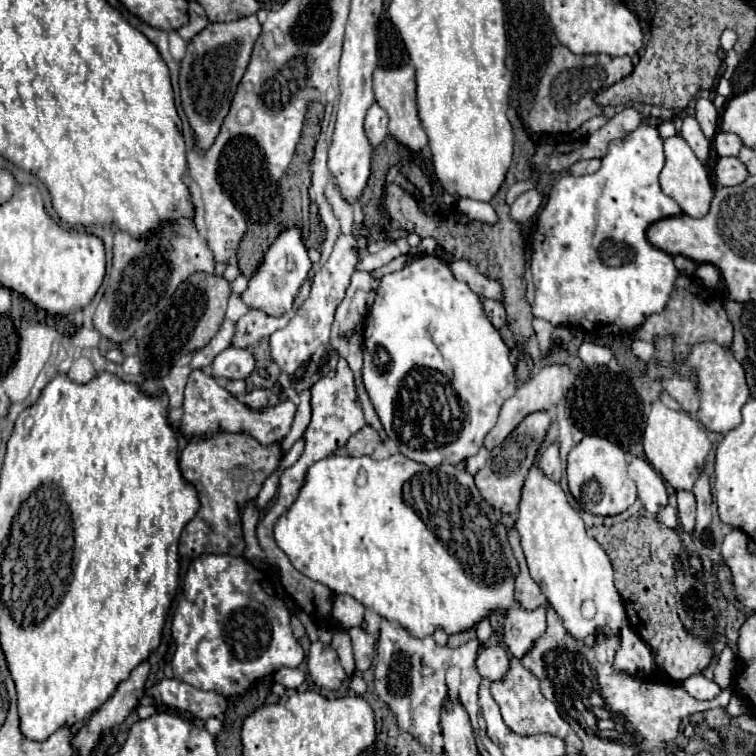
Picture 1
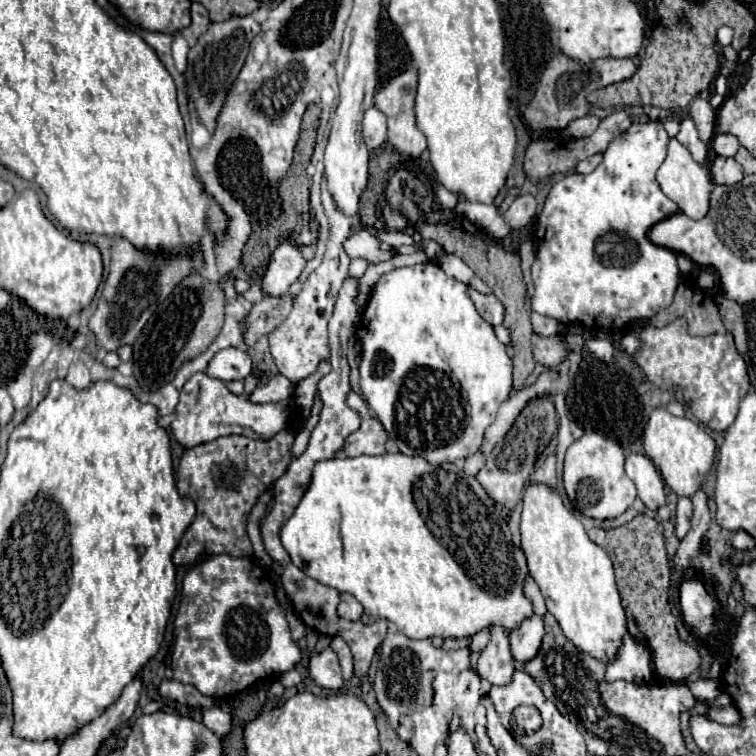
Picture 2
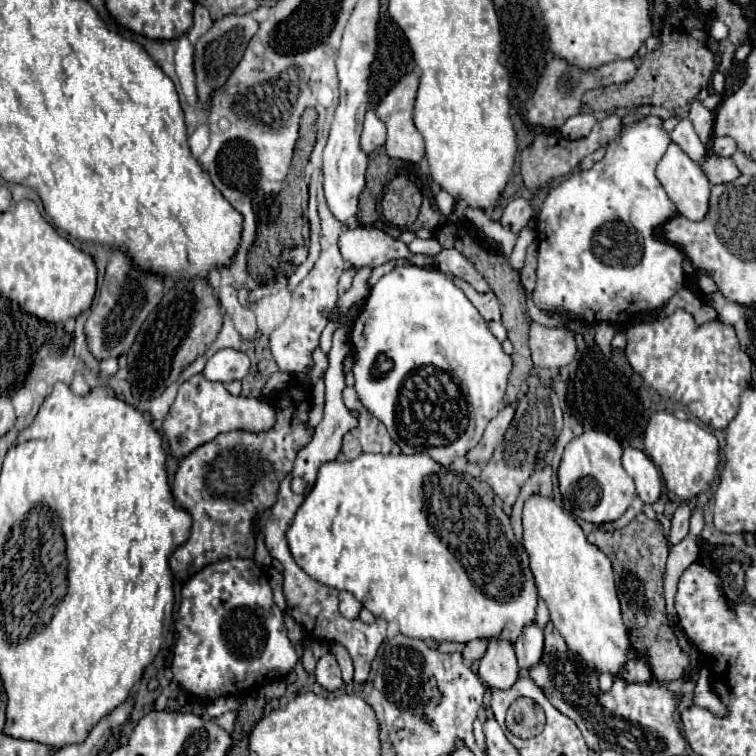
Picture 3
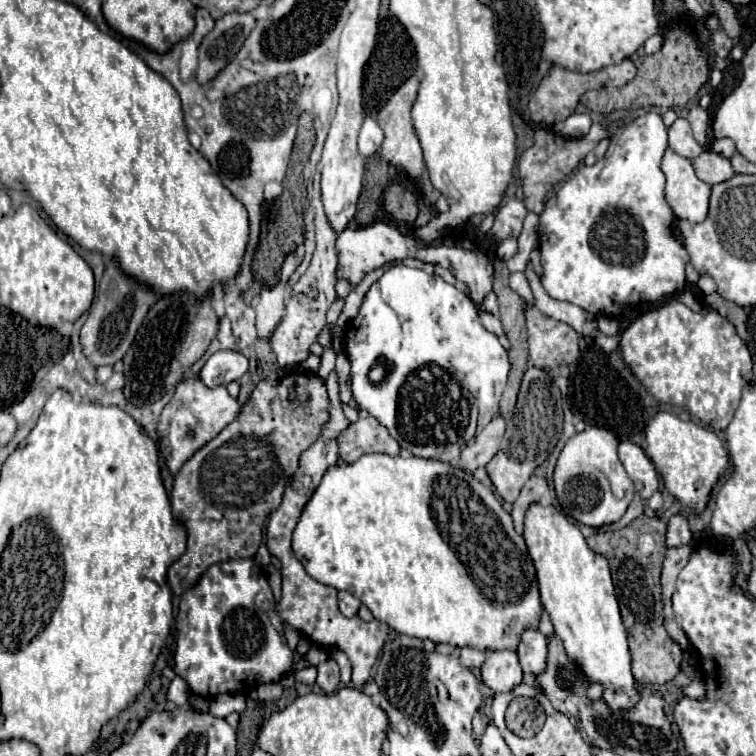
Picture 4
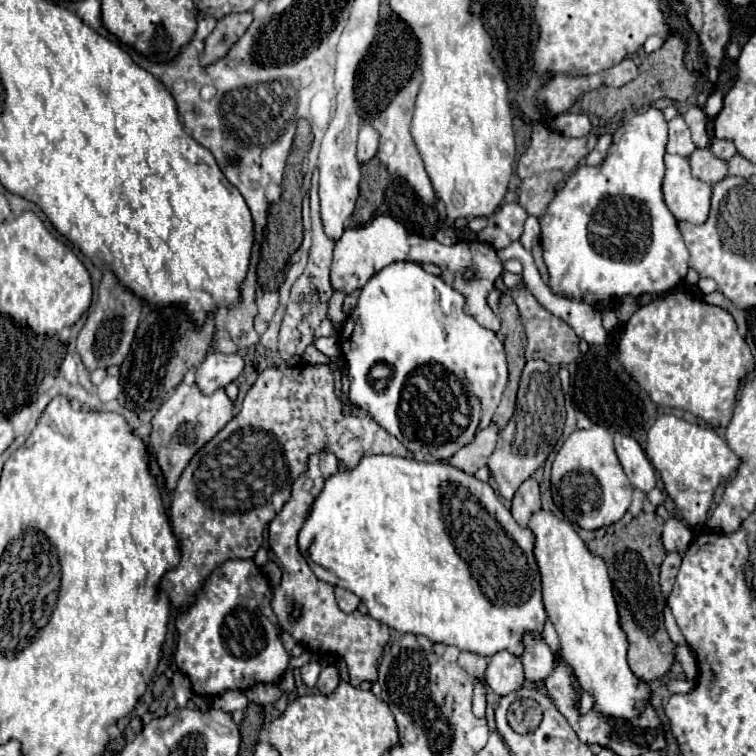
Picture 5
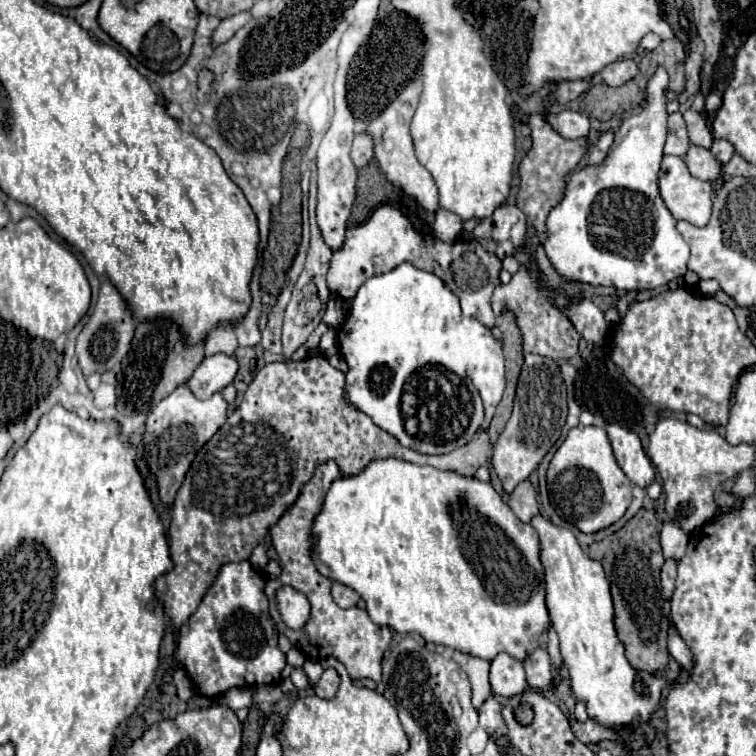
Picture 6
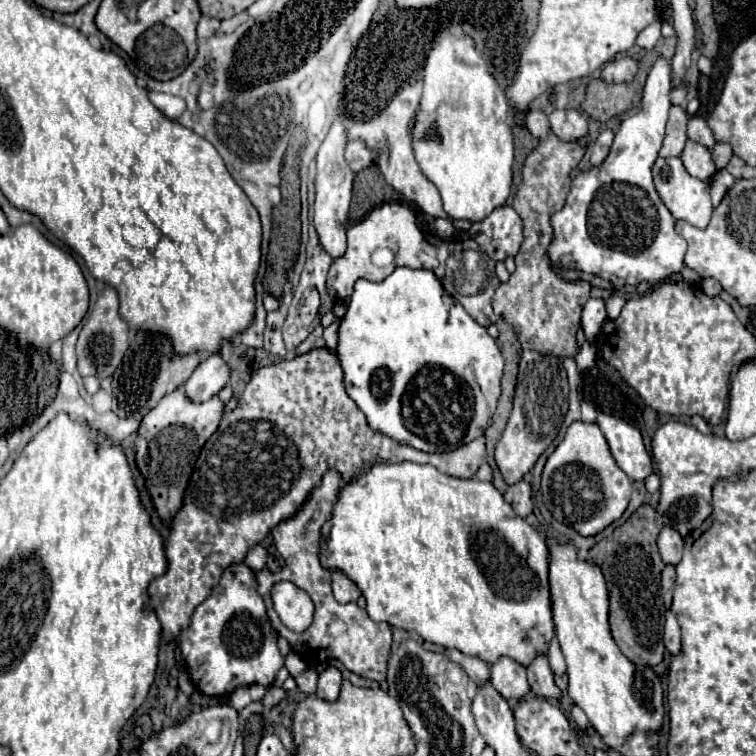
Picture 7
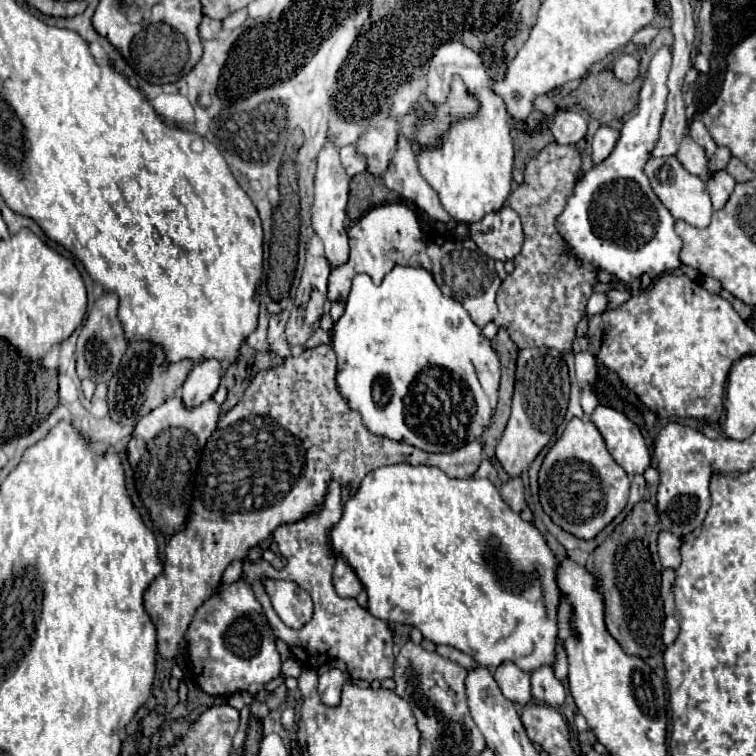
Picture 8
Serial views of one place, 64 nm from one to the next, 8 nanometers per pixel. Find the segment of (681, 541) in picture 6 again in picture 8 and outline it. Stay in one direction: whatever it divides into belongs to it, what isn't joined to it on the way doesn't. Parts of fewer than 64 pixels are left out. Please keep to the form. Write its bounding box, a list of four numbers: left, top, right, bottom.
[658,530,680,568]

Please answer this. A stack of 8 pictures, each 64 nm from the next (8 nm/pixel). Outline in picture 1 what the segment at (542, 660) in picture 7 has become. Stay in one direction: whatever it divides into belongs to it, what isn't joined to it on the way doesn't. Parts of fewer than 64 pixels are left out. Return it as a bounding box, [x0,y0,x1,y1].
[504,604,550,658]

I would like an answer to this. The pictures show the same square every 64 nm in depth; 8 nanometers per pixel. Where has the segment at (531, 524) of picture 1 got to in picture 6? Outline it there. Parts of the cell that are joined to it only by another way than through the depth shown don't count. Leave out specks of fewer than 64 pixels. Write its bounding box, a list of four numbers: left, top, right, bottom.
[530,514,666,728]

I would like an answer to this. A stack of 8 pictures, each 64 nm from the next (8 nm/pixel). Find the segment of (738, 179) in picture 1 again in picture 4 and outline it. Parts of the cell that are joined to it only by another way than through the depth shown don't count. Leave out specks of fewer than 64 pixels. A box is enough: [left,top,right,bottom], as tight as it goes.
[692,152,734,184]

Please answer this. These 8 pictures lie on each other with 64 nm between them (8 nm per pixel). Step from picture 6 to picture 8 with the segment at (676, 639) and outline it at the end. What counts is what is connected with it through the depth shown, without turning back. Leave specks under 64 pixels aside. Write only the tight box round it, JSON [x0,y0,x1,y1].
[662,616,680,646]

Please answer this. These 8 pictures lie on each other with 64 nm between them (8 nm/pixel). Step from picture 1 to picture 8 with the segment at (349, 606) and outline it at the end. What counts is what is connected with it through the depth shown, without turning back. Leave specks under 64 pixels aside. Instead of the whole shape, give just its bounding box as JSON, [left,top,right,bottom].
[332,560,362,598]

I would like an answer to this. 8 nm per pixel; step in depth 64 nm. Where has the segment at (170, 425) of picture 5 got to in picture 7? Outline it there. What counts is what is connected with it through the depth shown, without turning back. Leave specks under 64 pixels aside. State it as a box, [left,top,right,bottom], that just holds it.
[136,388,224,524]

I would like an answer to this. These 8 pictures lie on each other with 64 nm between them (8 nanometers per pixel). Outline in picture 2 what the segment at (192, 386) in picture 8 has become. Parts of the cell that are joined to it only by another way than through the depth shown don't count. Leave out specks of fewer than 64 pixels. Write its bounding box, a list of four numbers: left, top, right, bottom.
[206,348,252,380]

